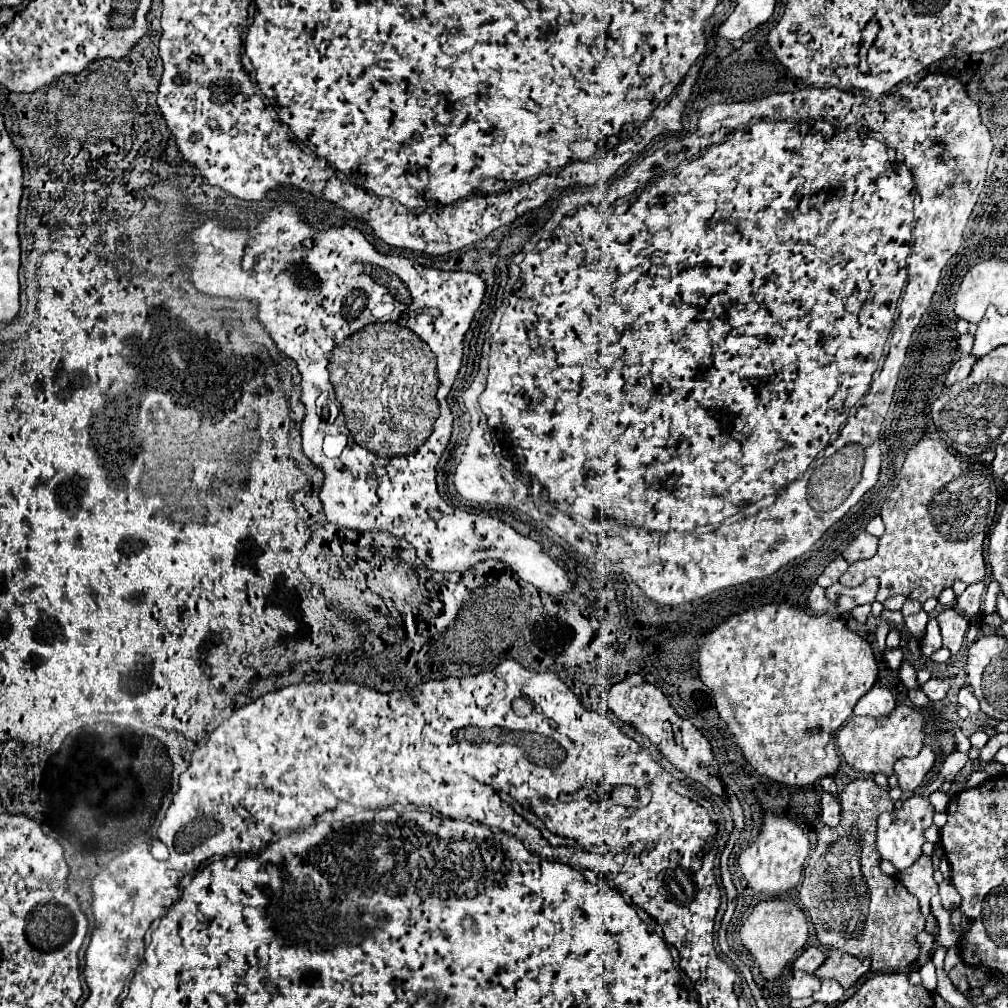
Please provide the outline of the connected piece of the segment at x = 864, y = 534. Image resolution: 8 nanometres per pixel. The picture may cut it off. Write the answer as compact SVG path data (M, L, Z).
M860 531L850 543L848 547L844 549L844 559L848 563L854 563L858 559L868 559L876 553L876 547L878 547L878 539L874 535L870 535L868 531Z

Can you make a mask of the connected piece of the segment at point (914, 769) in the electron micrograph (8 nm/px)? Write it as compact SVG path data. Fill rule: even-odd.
M924 745L922 751L912 759L898 759L894 765L894 775L900 781L900 789L916 791L924 783L930 769L934 767L934 761L936 761L936 753L928 745Z

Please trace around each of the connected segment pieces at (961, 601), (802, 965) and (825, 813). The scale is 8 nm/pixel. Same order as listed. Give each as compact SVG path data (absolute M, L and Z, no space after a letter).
M980 581L980 583L976 583L976 585L968 585L966 591L958 597L958 609L960 609L964 615L970 615L970 617L978 615L984 589L986 589L984 581Z
M808 947L796 961L794 961L794 969L800 969L800 971L804 971L804 973L814 973L822 963L824 963L824 959L826 959L826 955L824 955L824 951L820 951L818 947Z
M824 791L824 793L822 793L820 807L822 807L822 821L824 821L826 825L830 825L830 827L836 827L836 825L840 823L840 819L842 819L842 815L840 815L842 809L840 809L840 799L838 799L838 795L832 795L832 793Z

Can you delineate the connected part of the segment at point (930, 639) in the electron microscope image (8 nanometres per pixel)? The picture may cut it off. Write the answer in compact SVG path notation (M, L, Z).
M930 619L928 629L926 629L926 637L922 639L922 653L924 653L924 657L930 657L938 647L942 647L938 621L936 621L936 619Z

